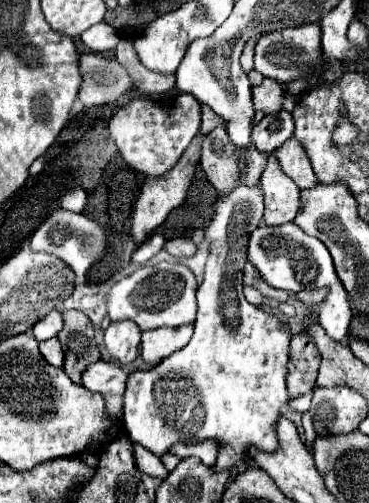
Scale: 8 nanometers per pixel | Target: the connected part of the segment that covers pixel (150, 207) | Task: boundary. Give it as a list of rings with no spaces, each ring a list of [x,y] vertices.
[[[201,103],[201,127],[199,127],[199,133],[193,137],[191,145],[185,149],[185,153],[181,155],[177,165],[171,171],[167,171],[165,175],[161,175],[161,177],[147,177],[145,179],[145,183],[141,187],[141,195],[137,197],[135,211],[133,211],[133,221],[131,221],[131,233],[133,233],[137,243],[143,243],[151,235],[151,231],[155,227],[159,227],[165,221],[165,217],[185,201],[187,191],[189,191],[191,181],[193,181],[193,175],[195,175],[195,167],[199,163],[199,157],[201,157],[201,151],[199,151],[201,143],[215,127],[225,127],[225,119],[221,119],[219,115],[215,115],[215,111],[211,107]]]

